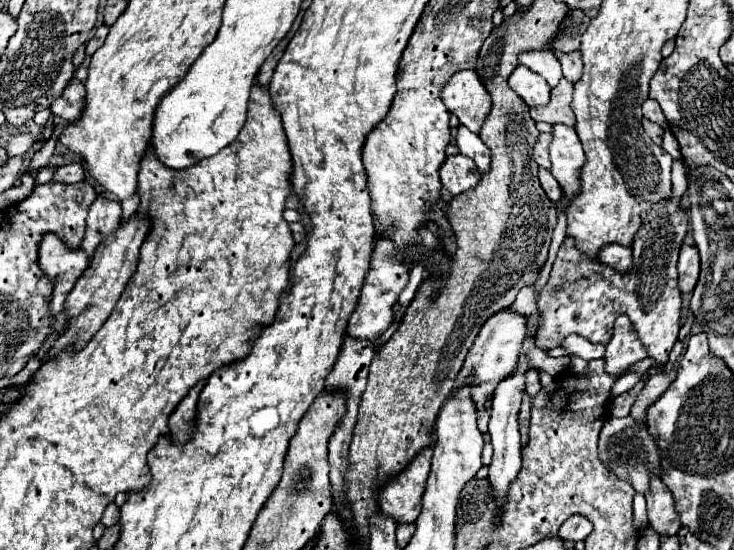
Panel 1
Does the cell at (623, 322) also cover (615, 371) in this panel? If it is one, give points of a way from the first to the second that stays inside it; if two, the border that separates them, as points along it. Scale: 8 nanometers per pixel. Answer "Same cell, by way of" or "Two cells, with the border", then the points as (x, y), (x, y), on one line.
Same cell, by way of (625, 329), (624, 348)

